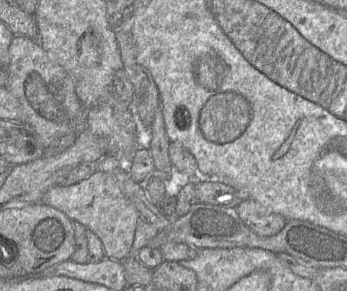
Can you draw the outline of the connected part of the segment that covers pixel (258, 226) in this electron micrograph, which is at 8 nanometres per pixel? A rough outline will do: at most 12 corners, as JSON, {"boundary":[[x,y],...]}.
{"boundary":[[246,198],[236,210],[260,236],[279,233],[287,219]]}

